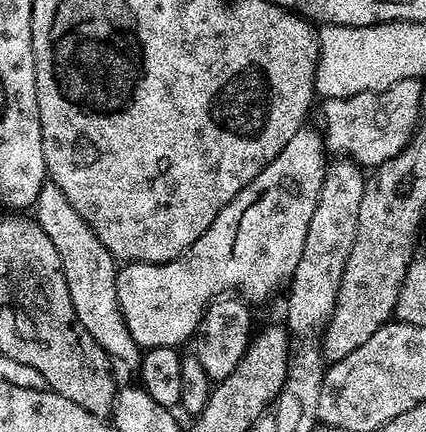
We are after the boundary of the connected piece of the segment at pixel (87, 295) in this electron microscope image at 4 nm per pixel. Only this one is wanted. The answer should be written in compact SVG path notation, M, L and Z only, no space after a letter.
M49 181L42 184L32 208L33 218L37 219L40 229L48 233L48 241L56 245L56 253L60 253L60 265L64 273L64 281L68 285L68 297L72 297L72 309L92 333L96 345L104 349L115 364L123 363L130 369L137 368L140 358L140 348L136 341L132 341L132 333L128 333L128 325L122 316L122 310L118 305L116 293L116 260L104 245L100 245L100 239L90 228L90 225L68 205L68 197L60 193L56 184Z

